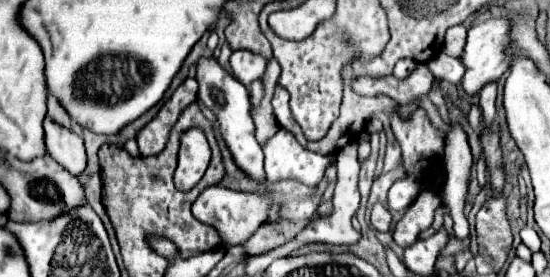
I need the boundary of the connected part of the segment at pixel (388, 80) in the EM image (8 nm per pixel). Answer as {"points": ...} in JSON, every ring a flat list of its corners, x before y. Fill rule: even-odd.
{"points":[[418,64,416,70,406,78,406,80,398,80,394,76,384,76,384,78,358,78,354,82,354,88,360,90,360,94,366,96,374,96,378,92,390,96,392,100,396,100,398,104,412,104,416,102,420,108,426,110,428,120,432,122,432,126,436,126,444,136,448,136,450,124,444,124,444,120,438,114,438,108,430,102,428,92,432,88,432,72,428,70,426,64]]}

